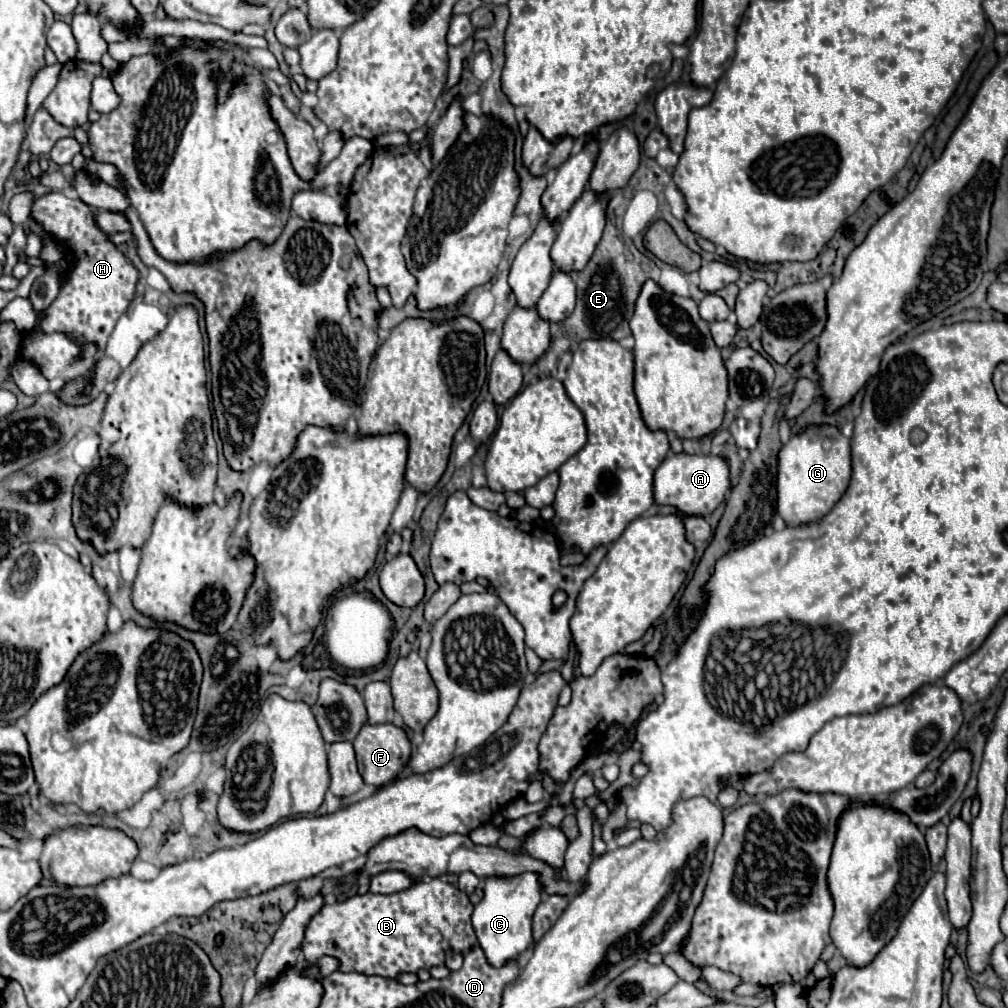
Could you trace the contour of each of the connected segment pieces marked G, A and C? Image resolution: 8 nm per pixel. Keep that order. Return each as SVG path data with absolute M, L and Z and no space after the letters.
M808 425L778 451L778 515L792 527L820 521L842 497L850 481L850 439L834 425Z
M670 453L654 473L654 501L660 505L676 505L686 515L708 517L726 497L730 489L730 465L718 455Z
M516 875L516 879L486 879L484 899L472 913L472 925L486 961L492 967L502 967L516 961L532 943L532 915L540 905L542 895L536 887L536 875Z

